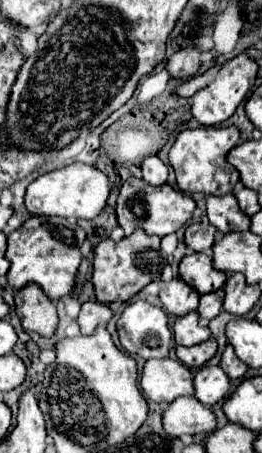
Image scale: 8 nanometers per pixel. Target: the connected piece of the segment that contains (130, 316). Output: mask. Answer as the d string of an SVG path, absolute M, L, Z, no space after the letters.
M145 300L131 302L117 322L121 346L145 360L165 358L173 348L167 314Z

